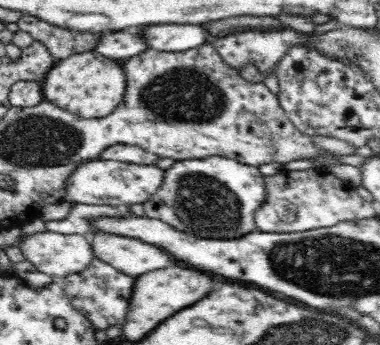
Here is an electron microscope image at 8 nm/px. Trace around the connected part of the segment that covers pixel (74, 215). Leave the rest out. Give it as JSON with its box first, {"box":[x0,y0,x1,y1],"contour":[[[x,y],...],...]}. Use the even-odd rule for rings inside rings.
{"box":[45,203,119,235],"contour":[[[74,203],[64,219],[46,221],[45,224],[48,231],[53,233],[90,235],[89,221],[96,215],[119,216],[119,213],[117,206]]]}

